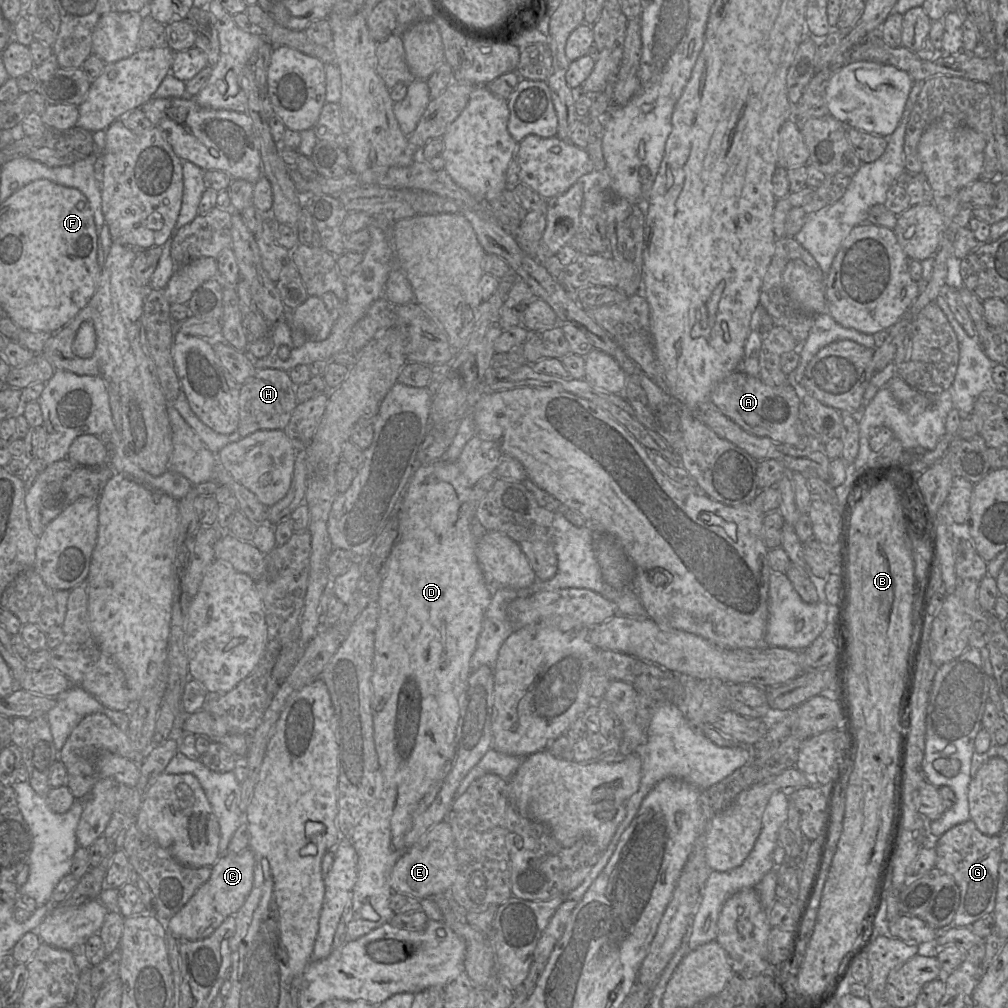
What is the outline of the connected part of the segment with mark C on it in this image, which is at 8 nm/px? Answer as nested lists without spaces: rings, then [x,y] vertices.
[[[251,849],[241,853],[225,853],[211,867],[210,878],[201,885],[187,904],[169,920],[166,928],[177,939],[191,941],[209,937],[223,921],[236,914],[251,893],[254,882],[255,856]]]

